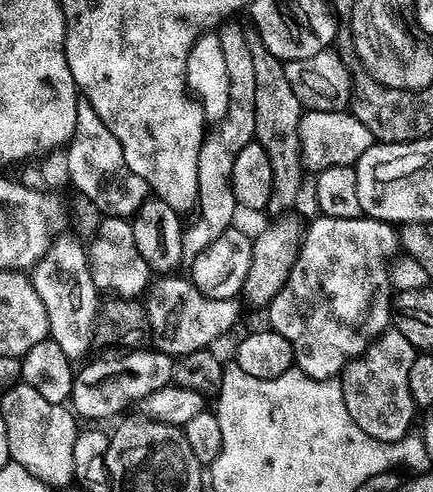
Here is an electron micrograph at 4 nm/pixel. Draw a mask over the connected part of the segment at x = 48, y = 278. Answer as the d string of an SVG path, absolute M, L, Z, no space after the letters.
M73 235L54 236L49 250L33 266L31 280L47 311L49 337L63 347L63 355L71 359L83 356L93 345L93 325L99 308L99 290L91 279L86 246Z

